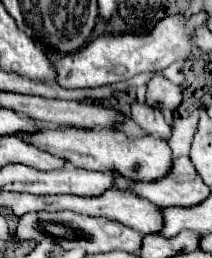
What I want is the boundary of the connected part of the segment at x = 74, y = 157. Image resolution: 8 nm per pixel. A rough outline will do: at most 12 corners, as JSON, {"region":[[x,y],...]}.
{"region":[[112,129],[20,133],[24,143],[94,171],[152,181],[170,147]]}

